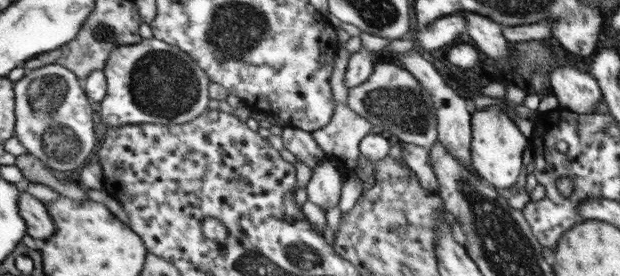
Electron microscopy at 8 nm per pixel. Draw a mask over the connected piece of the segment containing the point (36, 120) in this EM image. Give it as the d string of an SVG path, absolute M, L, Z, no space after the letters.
M50 64L39 70L29 71L28 76L16 83L18 114L16 136L29 153L44 160L51 169L62 171L75 170L79 166L84 168L89 156L95 152L99 144L99 136L95 130L95 111L98 106L86 93L79 76L65 67L62 64Z

